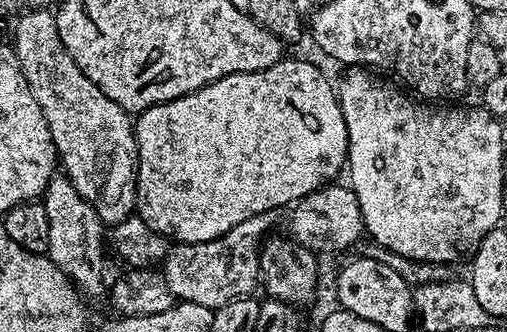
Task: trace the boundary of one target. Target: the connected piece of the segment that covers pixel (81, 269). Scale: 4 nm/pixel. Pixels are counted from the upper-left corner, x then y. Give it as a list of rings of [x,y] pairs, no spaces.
[[[56,174],[47,185],[43,203],[49,219],[49,248],[47,257],[57,264],[82,295],[99,296],[106,293],[104,225],[96,210],[78,194],[67,176]]]

